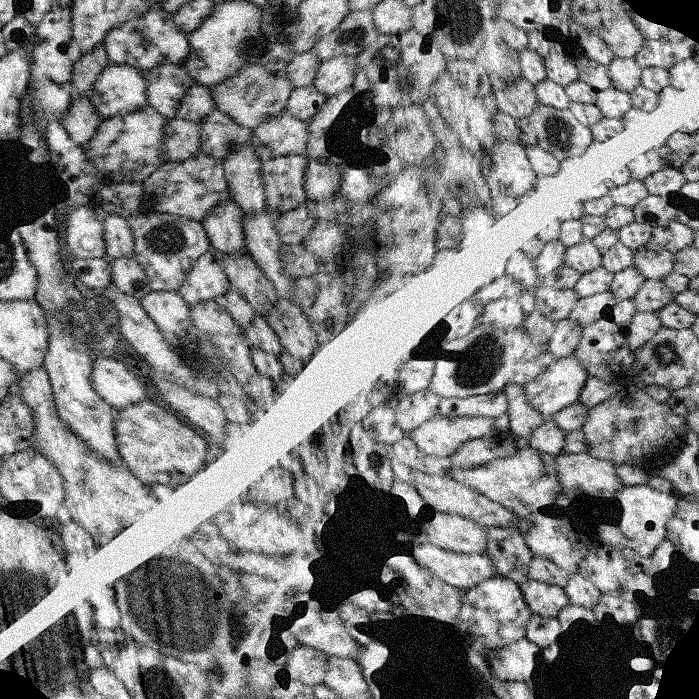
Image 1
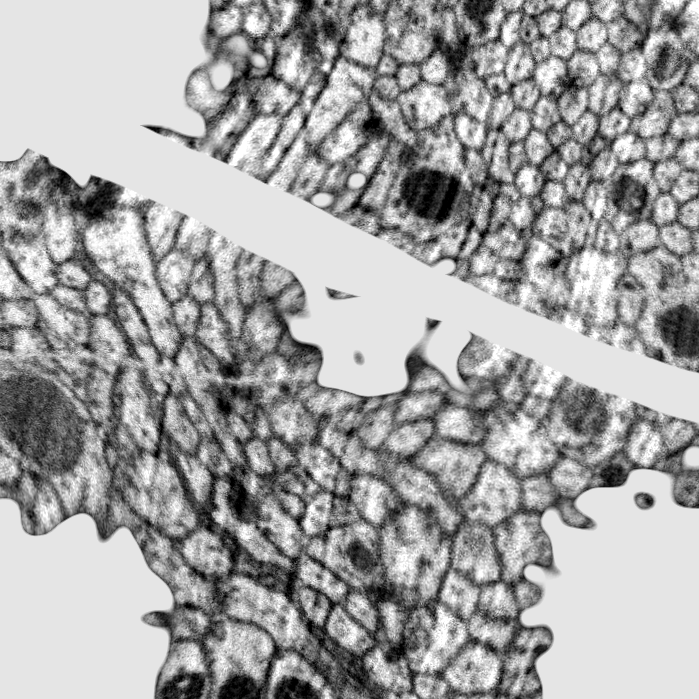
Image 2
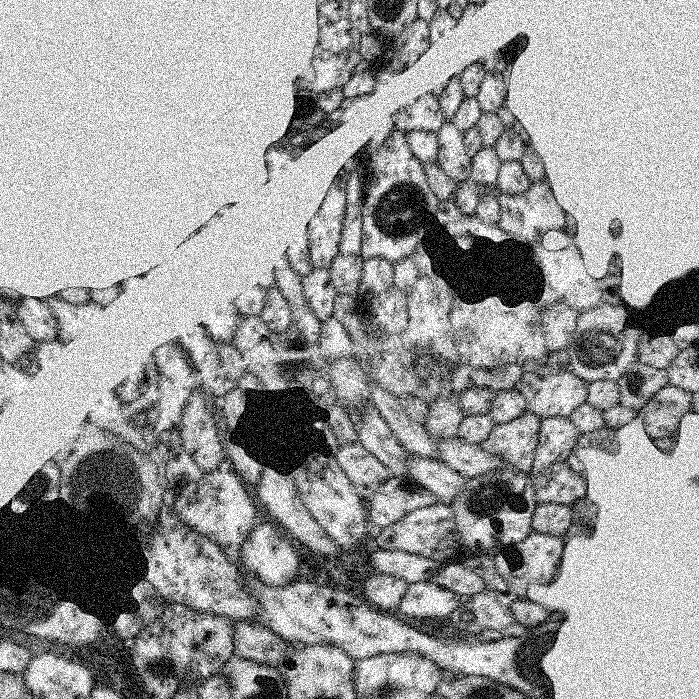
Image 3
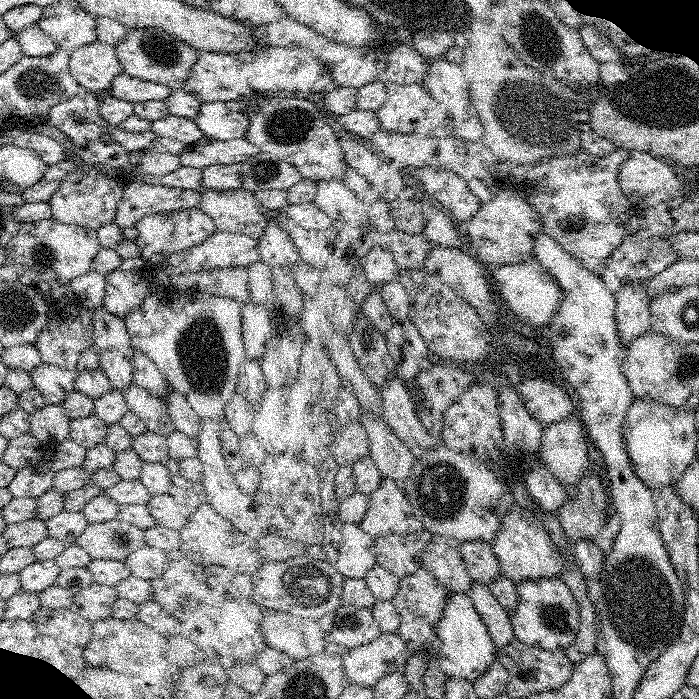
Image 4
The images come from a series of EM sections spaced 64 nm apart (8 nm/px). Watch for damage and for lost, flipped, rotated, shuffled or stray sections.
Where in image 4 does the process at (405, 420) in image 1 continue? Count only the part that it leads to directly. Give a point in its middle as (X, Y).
(259, 284)

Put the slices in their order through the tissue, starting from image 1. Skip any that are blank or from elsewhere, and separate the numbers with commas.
1, 2, 3, 4

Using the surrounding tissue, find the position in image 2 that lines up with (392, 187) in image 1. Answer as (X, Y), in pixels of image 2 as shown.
(495, 370)

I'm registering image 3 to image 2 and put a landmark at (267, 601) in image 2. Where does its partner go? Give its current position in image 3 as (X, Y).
(332, 610)

